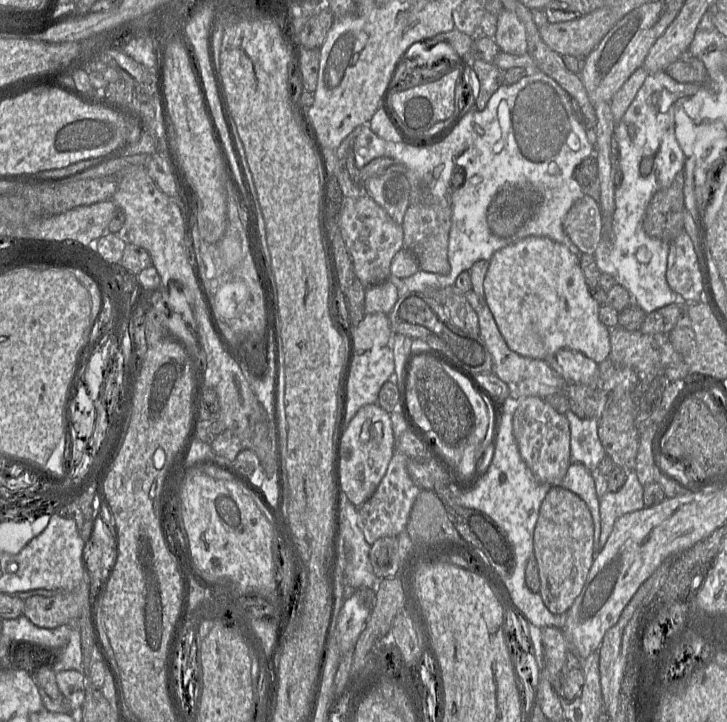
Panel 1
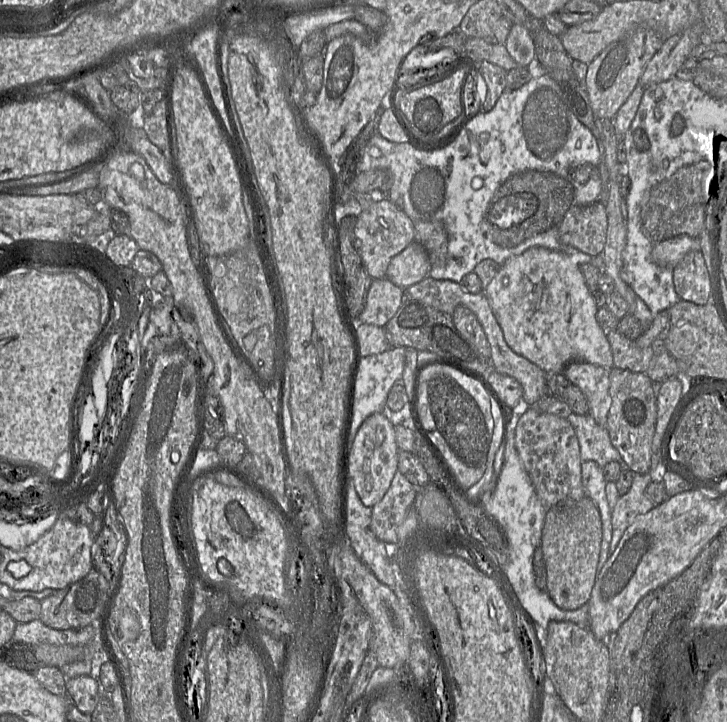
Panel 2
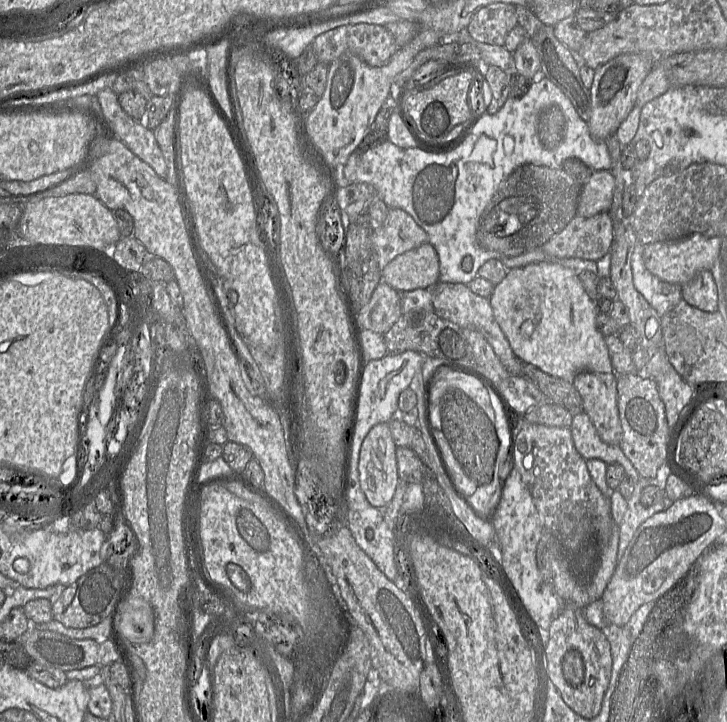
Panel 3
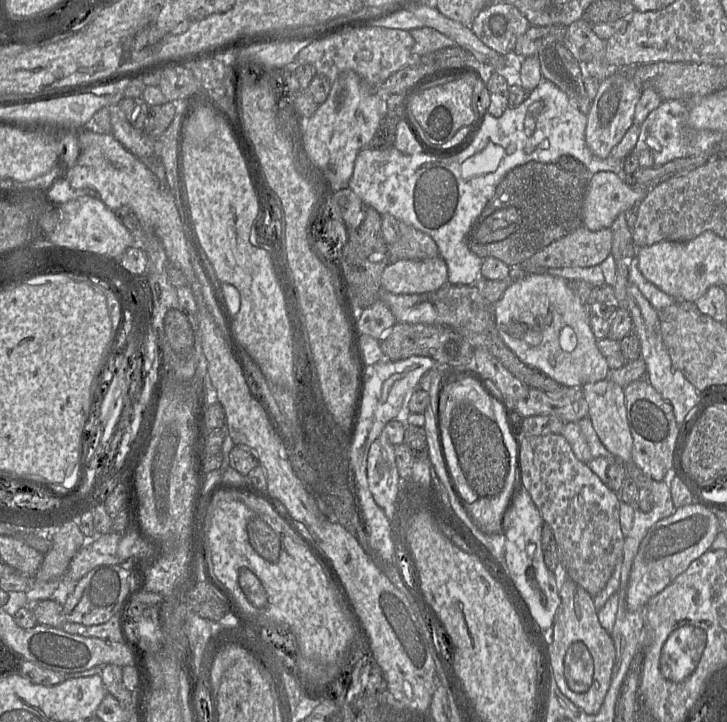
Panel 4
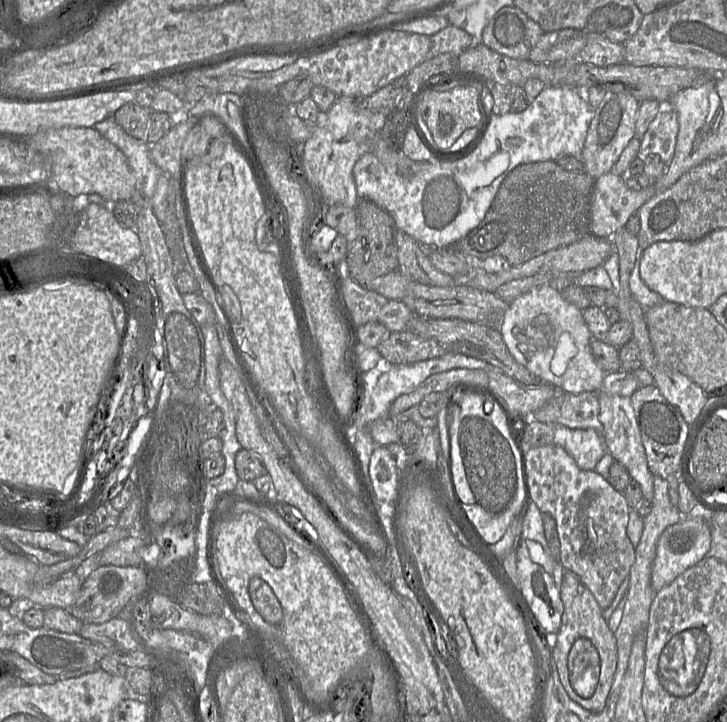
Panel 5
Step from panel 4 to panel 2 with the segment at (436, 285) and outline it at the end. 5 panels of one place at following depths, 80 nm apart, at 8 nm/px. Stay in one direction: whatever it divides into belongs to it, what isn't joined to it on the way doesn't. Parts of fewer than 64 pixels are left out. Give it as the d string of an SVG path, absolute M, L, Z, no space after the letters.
M412 242L392 258L386 271L386 279L401 289L407 289L428 277L432 265L426 249Z

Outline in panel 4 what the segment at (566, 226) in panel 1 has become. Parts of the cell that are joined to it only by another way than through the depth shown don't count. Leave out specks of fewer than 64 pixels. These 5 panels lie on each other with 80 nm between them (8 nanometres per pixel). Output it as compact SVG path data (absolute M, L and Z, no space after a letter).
M584 225L570 234L552 242L541 249L521 266L526 267L522 275L546 274L549 268L590 267L600 265L611 253L613 234L611 228L591 231Z

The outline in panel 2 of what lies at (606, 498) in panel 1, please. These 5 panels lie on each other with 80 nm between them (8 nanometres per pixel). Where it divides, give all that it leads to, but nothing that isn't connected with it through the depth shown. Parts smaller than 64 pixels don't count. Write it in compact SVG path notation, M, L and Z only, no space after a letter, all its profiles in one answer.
M635 473L629 491L621 495L611 509L612 541L610 554L615 550L627 527L634 519L658 504L646 496L647 486L653 482L649 473Z

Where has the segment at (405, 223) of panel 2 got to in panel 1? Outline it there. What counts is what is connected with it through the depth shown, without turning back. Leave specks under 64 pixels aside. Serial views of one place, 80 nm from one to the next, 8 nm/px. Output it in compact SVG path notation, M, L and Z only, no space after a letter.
M344 197L340 215L340 232L352 260L354 273L365 287L390 277L390 265L404 246L402 224L396 223L372 197Z

